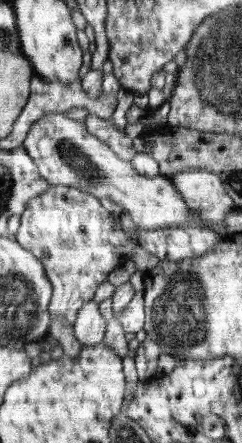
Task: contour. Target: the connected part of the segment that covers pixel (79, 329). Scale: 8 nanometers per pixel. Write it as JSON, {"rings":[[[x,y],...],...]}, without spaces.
{"rings":[[[91,300],[79,309],[72,326],[77,340],[82,345],[95,346],[101,343],[105,336],[107,320],[99,312],[98,303]]]}

